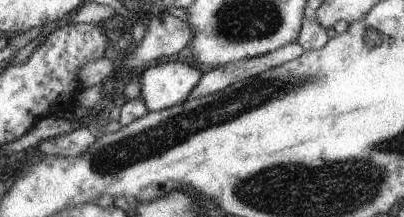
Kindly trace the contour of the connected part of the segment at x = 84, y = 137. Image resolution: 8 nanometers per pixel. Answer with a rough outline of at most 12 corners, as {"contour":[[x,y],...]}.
{"contour":[[85,123],[38,147],[47,156],[86,154],[98,135]]}

